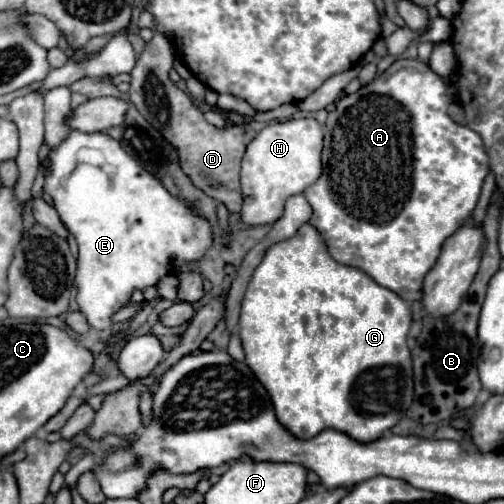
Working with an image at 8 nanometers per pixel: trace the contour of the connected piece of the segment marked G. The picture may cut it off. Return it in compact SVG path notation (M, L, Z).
M309 223L299 227L295 237L279 241L265 251L263 261L255 267L251 281L247 285L245 297L241 301L239 327L241 327L241 343L245 349L247 365L251 367L251 371L257 375L257 379L267 389L267 393L273 401L277 419L299 439L311 439L317 433L321 433L323 429L337 429L337 431L351 435L357 441L369 443L369 441L375 441L377 437L381 437L383 433L387 433L403 417L403 413L409 409L409 403L413 401L413 371L411 371L411 355L409 355L409 347L407 347L407 333L411 327L411 309L397 293L391 293L389 289L377 285L369 275L361 273L359 269L341 265L335 259L329 259L329 249L325 247L321 233Z

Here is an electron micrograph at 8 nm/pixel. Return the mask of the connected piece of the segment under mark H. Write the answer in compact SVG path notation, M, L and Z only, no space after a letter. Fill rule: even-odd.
M291 119L283 123L273 123L261 129L253 143L245 149L241 161L241 189L243 189L243 211L241 221L245 225L271 225L283 215L285 199L297 193L303 193L309 185L313 185L321 175L321 149L323 149L323 127L315 119Z

